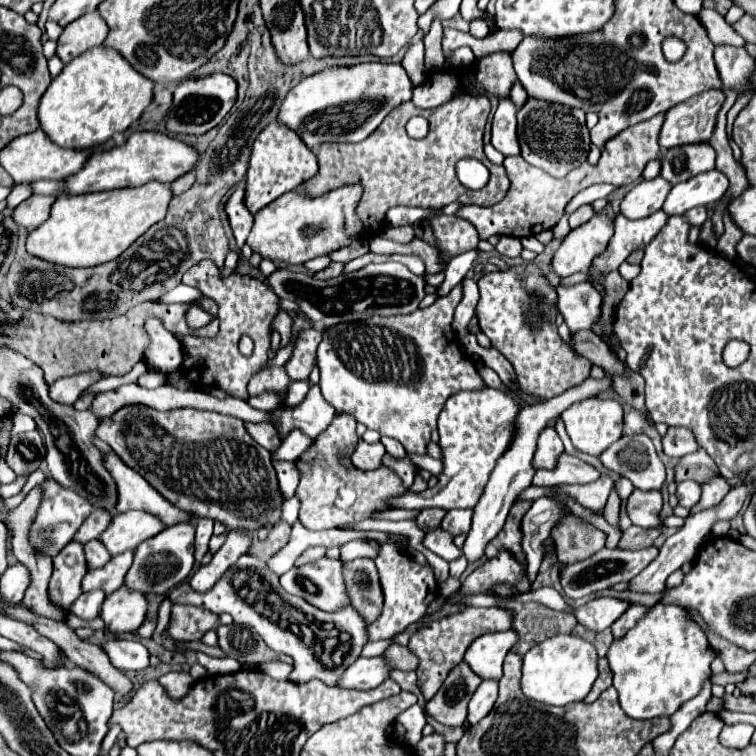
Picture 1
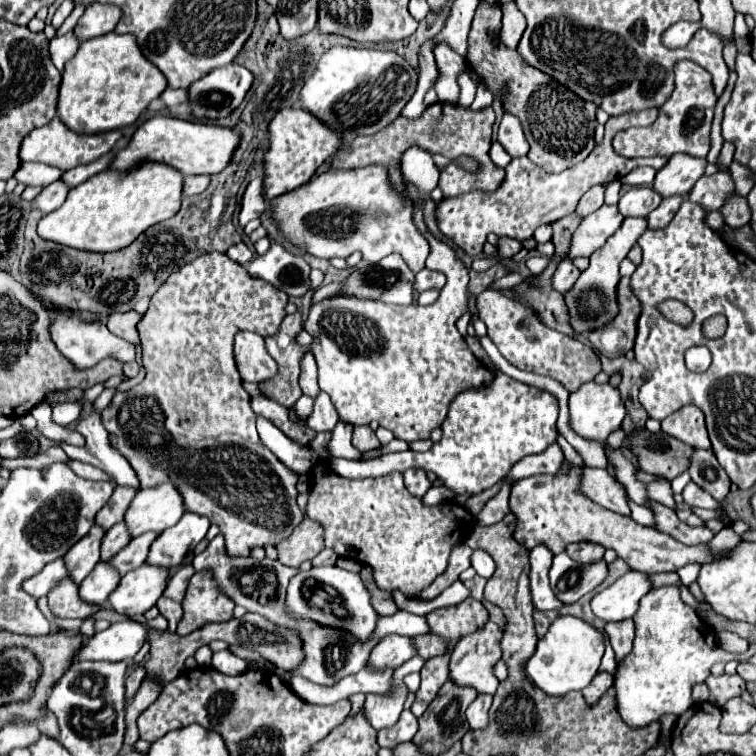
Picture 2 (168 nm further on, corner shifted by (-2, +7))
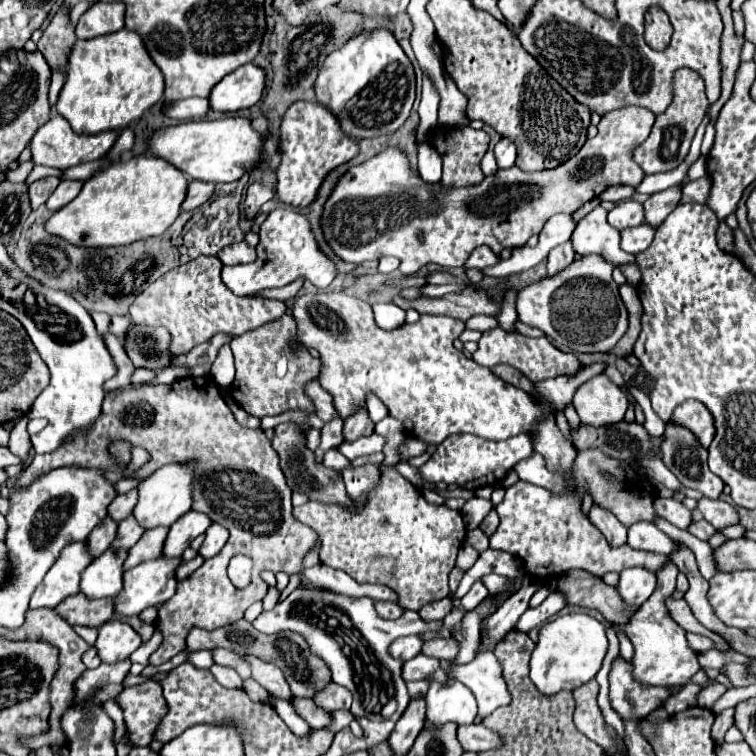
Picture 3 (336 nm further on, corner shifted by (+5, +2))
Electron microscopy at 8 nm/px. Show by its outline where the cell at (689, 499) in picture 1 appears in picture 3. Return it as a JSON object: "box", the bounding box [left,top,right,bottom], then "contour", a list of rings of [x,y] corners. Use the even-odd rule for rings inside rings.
{"box":[698,498,740,530],"contour":[[[702,498],[698,502],[698,510],[702,512],[704,520],[708,520],[714,528],[724,530],[728,526],[740,524],[740,516],[736,512],[736,508],[728,502],[722,500],[710,500],[710,498]]]}

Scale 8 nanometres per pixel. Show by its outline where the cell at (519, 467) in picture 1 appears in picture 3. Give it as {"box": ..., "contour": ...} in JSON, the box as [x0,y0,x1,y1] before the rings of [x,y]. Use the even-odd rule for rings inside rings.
{"box":[460,582,488,612],"contour":[[[476,582],[476,584],[472,586],[472,590],[470,590],[460,602],[462,602],[462,606],[470,612],[470,610],[474,610],[486,596],[488,596],[488,590],[484,588],[484,584],[482,584],[482,582]]]}

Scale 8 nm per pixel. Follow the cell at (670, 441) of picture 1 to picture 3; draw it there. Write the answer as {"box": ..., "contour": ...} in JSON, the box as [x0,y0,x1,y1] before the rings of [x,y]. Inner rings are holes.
{"box":[672,400,714,448],"contour":[[[688,400],[684,404],[680,404],[674,414],[672,420],[690,428],[698,440],[702,442],[704,448],[708,448],[714,440],[714,418],[710,416],[710,410],[706,410],[706,406],[698,400]]]}

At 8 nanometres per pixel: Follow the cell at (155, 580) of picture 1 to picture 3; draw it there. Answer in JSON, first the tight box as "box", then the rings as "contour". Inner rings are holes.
{"box":[164,510,212,558],"contour":[[[190,510],[176,524],[172,524],[170,534],[166,538],[166,546],[164,546],[164,556],[168,556],[168,558],[180,558],[182,552],[190,546],[190,542],[196,536],[204,534],[210,524],[212,524],[212,520],[206,514]]]}

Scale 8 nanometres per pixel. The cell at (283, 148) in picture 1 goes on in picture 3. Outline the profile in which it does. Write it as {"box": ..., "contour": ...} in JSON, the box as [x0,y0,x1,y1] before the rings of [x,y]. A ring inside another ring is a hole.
{"box":[276,102,358,208],"contour":[[[294,102],[284,114],[284,122],[280,126],[280,156],[282,162],[278,166],[278,184],[276,196],[294,208],[310,206],[318,190],[334,168],[350,162],[358,154],[358,144],[342,132],[338,118],[318,102]]]}

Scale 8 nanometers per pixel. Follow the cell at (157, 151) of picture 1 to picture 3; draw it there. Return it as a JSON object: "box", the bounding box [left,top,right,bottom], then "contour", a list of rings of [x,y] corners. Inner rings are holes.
{"box":[148,116,268,182],"contour":[[[230,116],[218,120],[184,122],[180,126],[156,130],[148,144],[154,156],[160,156],[180,168],[192,180],[204,182],[236,182],[250,170],[254,170],[264,158],[264,144],[268,136],[256,132],[248,118]]]}

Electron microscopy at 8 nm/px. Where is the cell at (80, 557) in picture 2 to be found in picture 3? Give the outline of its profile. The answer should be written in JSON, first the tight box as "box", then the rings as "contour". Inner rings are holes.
{"box":[88,516,118,556],"contour":[[[106,516],[106,518],[92,530],[92,534],[88,536],[90,552],[92,552],[94,556],[104,554],[104,552],[110,548],[110,544],[114,542],[116,532],[118,532],[118,524],[116,524],[110,516]]]}

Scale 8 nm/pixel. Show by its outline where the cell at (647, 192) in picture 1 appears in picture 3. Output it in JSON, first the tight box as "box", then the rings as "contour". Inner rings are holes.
{"box":[608,200,644,230],"contour":[[[634,200],[620,202],[620,204],[616,204],[616,208],[612,212],[608,212],[608,222],[616,230],[640,226],[644,222],[644,208],[640,202],[634,202]]]}

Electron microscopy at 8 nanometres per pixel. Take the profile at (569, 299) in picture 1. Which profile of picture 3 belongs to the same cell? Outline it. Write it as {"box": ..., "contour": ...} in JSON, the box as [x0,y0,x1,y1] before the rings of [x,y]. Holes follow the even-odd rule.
{"box":[548,240,576,276],"contour":[[[570,240],[560,244],[560,246],[556,246],[556,248],[552,248],[550,254],[548,254],[548,274],[552,276],[552,274],[564,270],[574,260],[574,254],[576,252],[574,252]]]}

